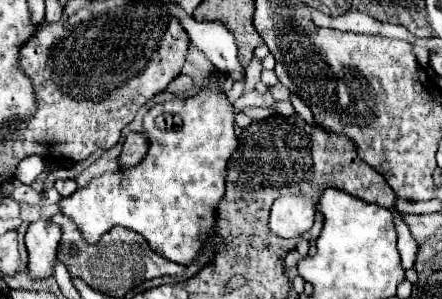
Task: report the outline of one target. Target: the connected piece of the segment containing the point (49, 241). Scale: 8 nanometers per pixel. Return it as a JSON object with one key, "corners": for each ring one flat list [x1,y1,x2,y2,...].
{"corners":[[42,216,28,226,26,250,28,250,28,274,32,278,50,278,54,274,60,234,62,234,60,228,52,224,48,216]]}

